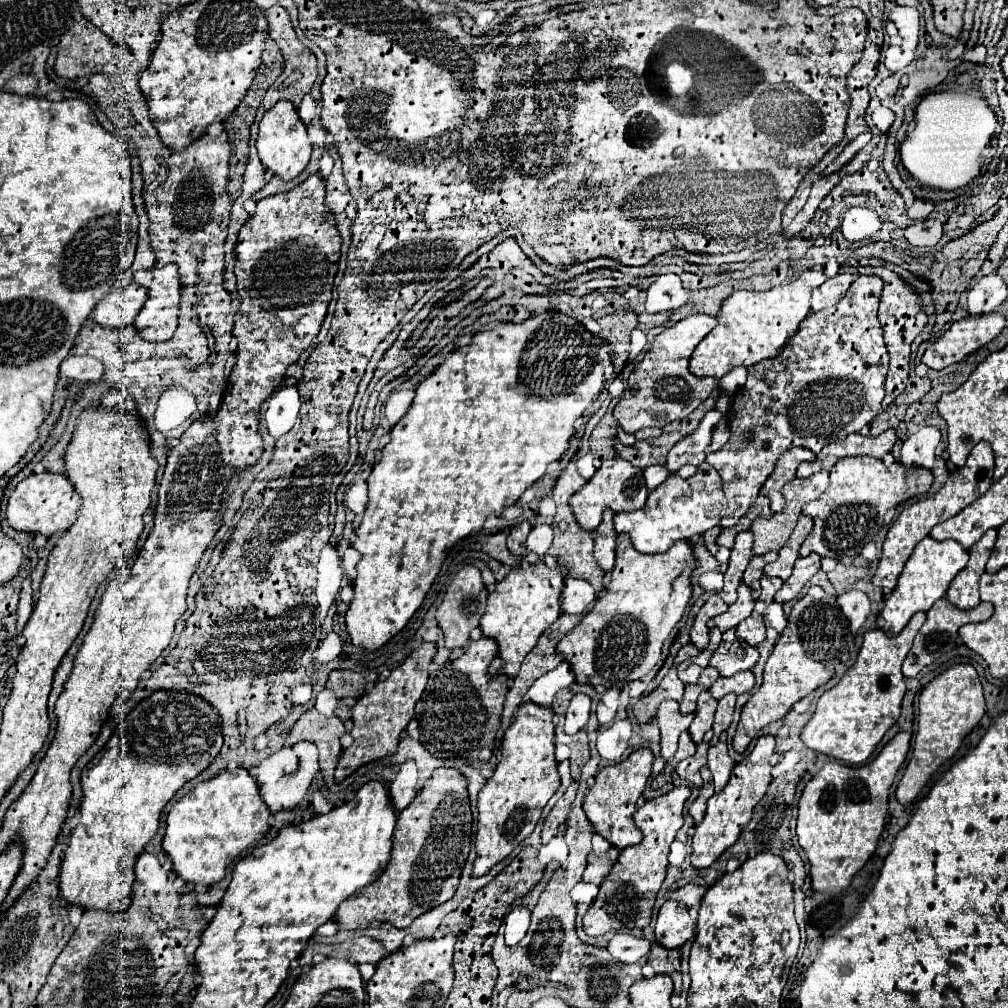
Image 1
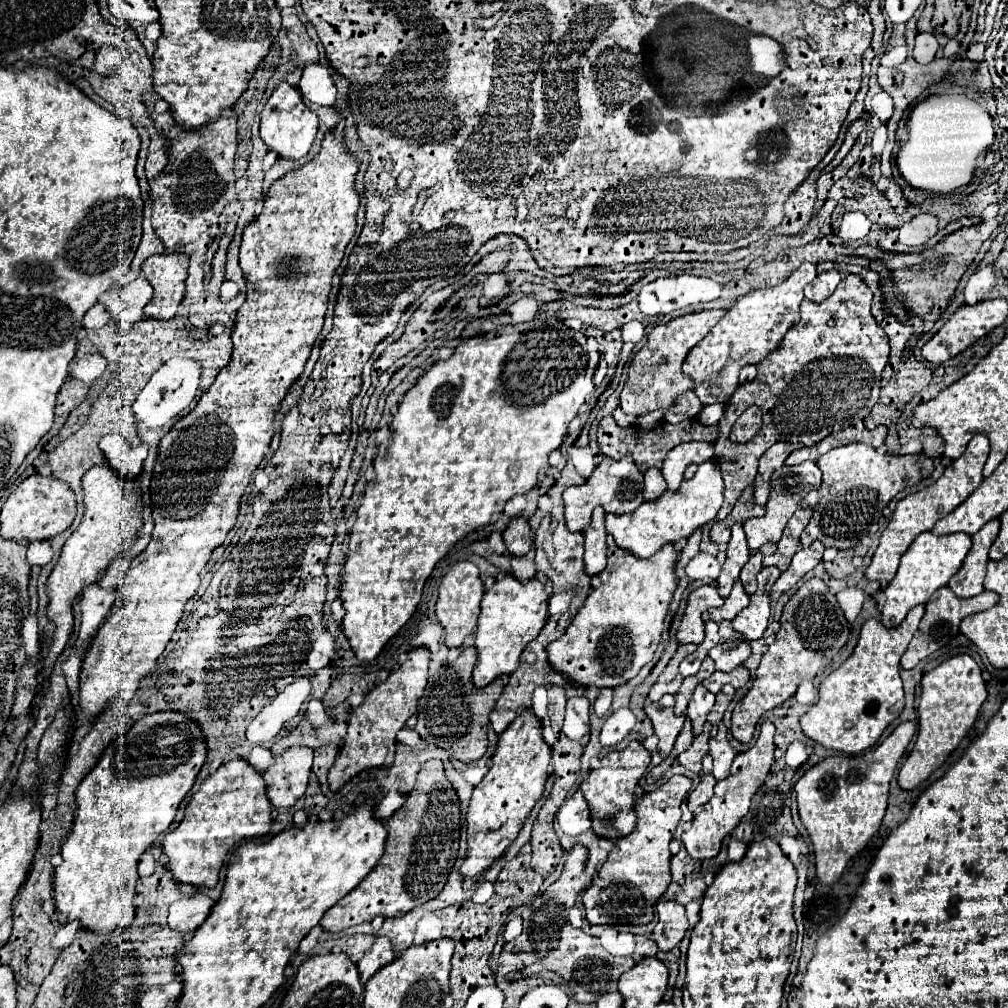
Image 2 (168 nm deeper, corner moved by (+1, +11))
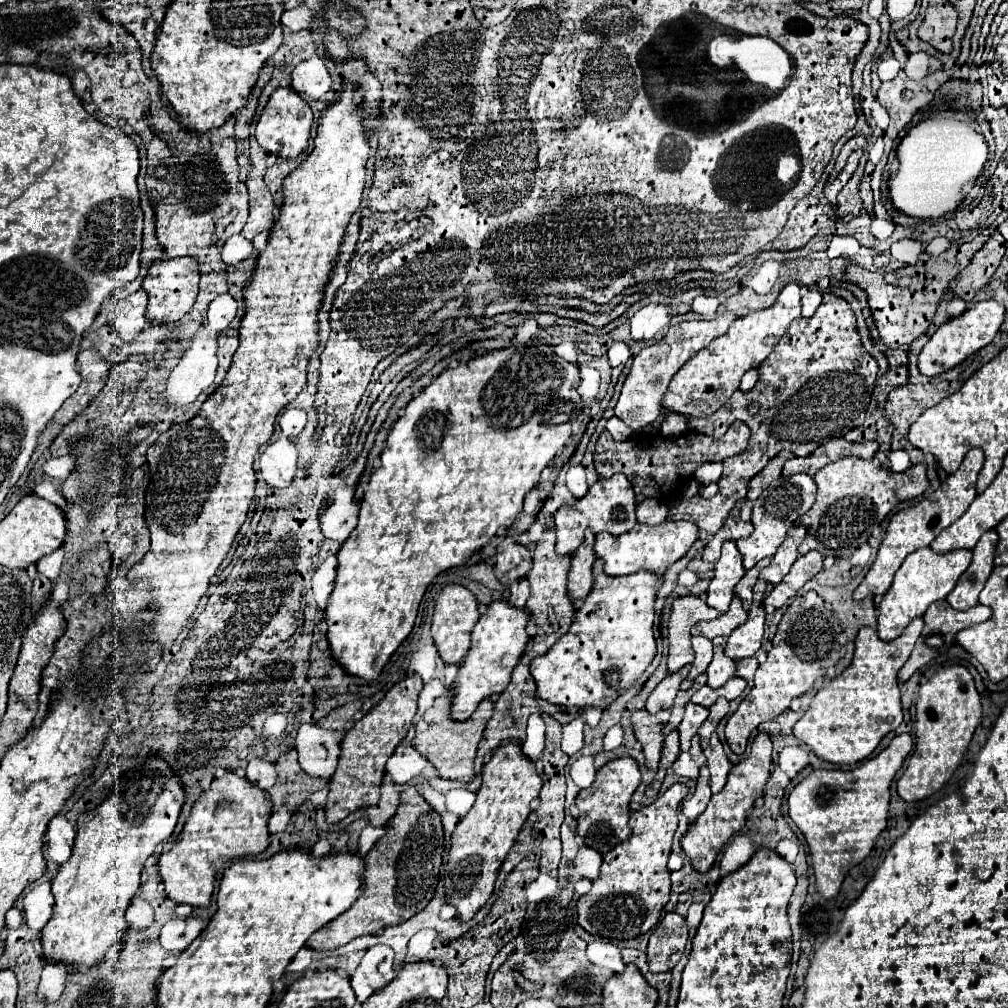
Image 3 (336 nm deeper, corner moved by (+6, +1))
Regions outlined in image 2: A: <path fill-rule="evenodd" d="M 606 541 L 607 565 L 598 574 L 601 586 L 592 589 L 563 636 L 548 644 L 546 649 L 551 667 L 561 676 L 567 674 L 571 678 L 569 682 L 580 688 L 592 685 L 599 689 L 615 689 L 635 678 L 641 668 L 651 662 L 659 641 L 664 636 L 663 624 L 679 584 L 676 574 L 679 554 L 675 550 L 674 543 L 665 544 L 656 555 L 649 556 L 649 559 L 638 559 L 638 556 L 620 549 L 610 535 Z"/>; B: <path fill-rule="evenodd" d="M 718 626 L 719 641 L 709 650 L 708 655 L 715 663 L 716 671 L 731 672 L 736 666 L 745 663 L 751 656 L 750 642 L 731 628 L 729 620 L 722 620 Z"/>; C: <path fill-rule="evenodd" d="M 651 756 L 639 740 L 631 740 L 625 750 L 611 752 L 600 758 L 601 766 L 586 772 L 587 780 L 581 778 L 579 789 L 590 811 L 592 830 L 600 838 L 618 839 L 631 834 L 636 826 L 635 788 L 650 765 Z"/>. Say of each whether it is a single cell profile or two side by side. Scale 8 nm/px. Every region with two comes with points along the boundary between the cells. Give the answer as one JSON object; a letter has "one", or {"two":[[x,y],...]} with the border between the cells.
{"A":"one","B":"one","C":"one"}

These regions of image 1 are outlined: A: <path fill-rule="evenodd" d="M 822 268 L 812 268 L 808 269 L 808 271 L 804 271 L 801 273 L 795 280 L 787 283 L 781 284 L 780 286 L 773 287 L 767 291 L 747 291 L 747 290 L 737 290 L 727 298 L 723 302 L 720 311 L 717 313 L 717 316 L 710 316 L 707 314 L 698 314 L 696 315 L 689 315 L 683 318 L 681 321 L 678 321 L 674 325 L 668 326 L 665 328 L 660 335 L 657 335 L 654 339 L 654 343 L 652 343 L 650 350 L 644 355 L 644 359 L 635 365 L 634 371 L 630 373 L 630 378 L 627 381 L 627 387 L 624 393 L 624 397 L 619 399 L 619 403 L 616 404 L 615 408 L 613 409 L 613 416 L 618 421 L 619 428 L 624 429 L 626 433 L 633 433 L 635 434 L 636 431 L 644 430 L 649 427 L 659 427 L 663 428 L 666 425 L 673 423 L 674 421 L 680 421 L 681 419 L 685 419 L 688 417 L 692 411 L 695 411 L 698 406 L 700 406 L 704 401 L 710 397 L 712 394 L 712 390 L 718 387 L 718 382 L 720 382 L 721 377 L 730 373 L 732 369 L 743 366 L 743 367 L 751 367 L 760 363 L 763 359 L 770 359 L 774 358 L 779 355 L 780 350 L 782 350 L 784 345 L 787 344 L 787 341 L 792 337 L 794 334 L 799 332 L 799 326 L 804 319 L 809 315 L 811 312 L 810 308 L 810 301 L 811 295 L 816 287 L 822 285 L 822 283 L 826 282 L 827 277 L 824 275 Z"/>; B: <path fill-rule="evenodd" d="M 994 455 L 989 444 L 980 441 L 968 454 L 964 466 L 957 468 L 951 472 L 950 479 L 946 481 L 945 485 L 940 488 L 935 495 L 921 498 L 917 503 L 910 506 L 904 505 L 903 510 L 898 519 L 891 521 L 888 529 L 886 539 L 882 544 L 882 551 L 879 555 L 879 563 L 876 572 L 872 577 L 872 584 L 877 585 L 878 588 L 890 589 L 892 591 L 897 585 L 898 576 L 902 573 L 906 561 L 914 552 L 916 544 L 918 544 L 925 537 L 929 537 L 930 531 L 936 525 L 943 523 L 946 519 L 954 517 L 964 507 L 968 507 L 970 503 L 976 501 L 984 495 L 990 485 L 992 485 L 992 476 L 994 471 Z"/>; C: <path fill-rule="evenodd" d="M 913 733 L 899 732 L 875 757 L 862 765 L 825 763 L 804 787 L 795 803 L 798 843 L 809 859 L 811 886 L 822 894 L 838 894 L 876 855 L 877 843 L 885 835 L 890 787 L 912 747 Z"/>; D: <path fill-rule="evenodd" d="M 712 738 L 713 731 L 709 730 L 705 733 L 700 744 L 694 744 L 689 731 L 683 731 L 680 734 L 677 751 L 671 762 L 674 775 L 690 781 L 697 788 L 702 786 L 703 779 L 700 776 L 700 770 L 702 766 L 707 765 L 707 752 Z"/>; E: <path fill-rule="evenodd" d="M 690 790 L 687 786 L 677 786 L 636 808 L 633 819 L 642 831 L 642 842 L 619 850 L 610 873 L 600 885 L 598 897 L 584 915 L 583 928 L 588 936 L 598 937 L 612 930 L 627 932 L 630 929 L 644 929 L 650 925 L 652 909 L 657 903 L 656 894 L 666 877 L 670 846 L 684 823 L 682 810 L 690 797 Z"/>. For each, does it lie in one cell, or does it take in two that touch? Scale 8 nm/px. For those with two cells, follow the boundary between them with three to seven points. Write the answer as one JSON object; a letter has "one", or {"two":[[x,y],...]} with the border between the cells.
{"A":{"two":[[716,316],[713,328],[693,349],[688,368],[696,376],[711,376],[717,383]]},"B":"one","C":"one","D":{"two":[[697,744],[694,752],[688,758],[684,758],[673,765]]},"E":"one"}

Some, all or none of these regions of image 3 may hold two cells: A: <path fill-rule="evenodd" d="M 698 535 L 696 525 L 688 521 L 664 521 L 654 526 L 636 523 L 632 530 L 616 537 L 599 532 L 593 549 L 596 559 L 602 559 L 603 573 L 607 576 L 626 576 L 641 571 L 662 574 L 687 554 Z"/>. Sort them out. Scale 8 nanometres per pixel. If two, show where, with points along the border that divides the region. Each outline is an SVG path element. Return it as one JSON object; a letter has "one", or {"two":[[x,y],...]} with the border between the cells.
{"A":"one"}

